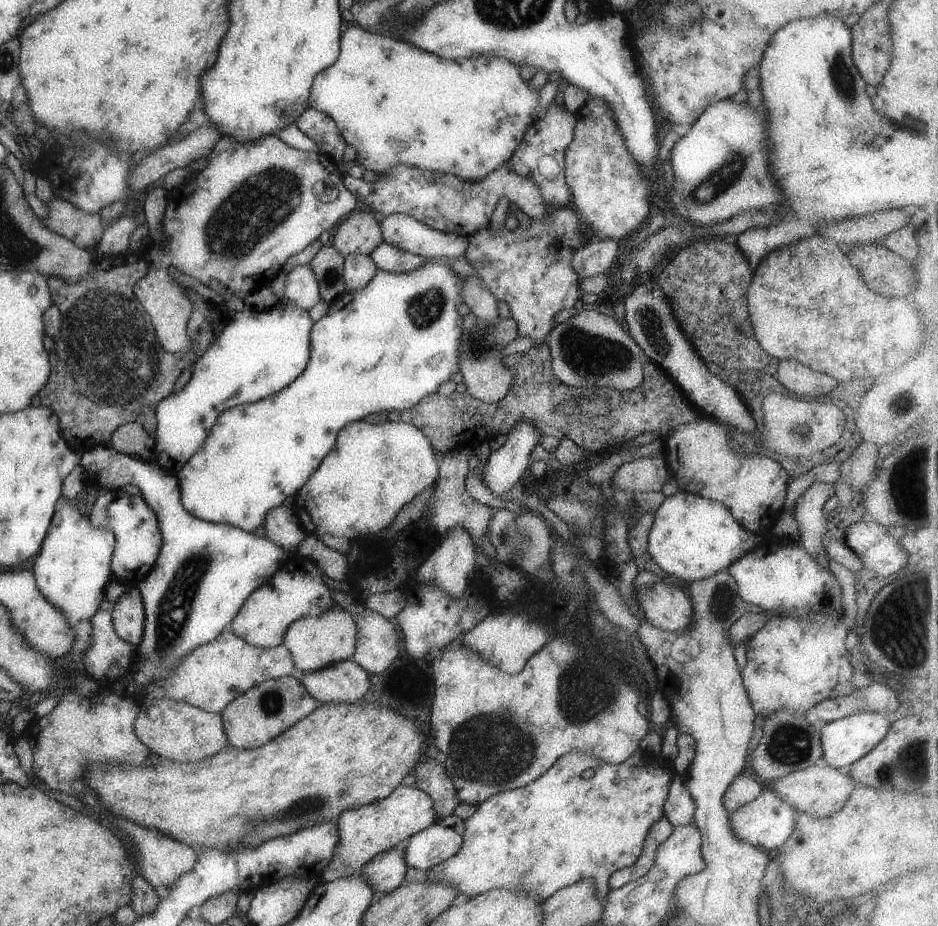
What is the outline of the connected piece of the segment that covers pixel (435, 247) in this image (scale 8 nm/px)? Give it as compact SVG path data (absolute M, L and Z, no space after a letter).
M406 214L385 215L378 225L383 241L426 259L459 258L468 245L467 237L429 228Z

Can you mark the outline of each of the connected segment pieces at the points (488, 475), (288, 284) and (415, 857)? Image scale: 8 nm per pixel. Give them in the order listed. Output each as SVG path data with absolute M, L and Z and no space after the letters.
M517 422L506 437L504 444L491 451L483 466L479 466L482 484L502 498L508 496L508 490L529 468L529 453L541 438L531 423L523 422Z
M308 263L294 266L286 274L283 296L306 311L320 301L318 284Z
M449 815L412 834L404 843L404 861L420 875L428 868L447 860L461 846L462 819Z

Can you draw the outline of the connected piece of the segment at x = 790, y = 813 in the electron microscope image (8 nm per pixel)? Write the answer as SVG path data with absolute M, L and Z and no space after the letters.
M762 790L757 798L730 813L728 821L736 840L764 852L771 852L785 840L786 836L789 836L794 827L794 818L798 814L801 812L786 805L773 791Z

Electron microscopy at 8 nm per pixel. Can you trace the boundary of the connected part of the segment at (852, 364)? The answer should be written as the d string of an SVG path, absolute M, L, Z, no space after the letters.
M820 235L799 239L793 245L768 252L753 271L748 288L746 303L759 346L770 357L777 360L787 359L787 356L795 358L815 372L829 374L837 382L887 374L897 364L911 358L921 344L919 318L907 310L905 296L891 300L889 296L867 290L860 272L846 257L845 248Z

